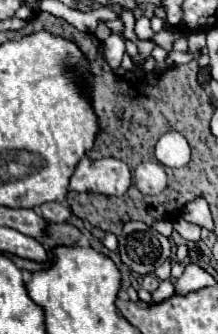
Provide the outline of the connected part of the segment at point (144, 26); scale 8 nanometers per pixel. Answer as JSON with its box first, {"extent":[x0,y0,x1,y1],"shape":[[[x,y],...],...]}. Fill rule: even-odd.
{"extent":[136,17,154,39],"shape":[[[140,17],[136,21],[136,35],[138,35],[138,39],[150,39],[154,35],[152,27],[150,27],[150,21],[146,17]]]}

